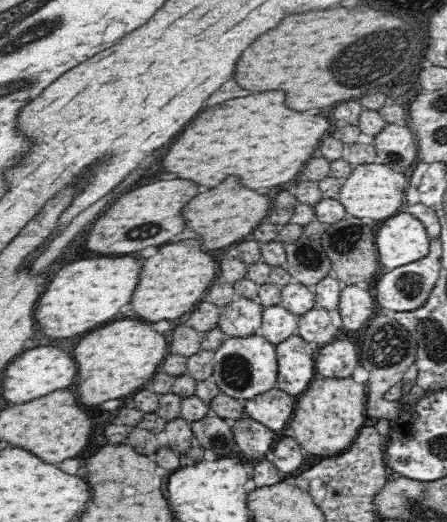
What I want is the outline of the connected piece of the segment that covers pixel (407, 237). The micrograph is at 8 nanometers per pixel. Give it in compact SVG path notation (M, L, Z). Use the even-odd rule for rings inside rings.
M406 212L381 221L375 238L377 260L385 268L405 266L429 253L430 237L425 225Z

